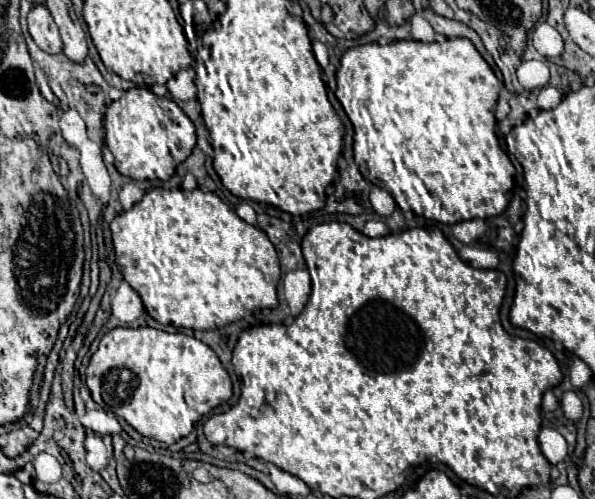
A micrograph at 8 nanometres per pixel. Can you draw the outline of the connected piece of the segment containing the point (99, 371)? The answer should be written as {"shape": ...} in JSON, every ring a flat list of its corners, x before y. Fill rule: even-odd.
{"shape":[[149,326,113,328,107,332,87,366,87,388,103,410,113,412,131,424,139,434,155,438,163,444,173,444,187,436,201,416,227,402,233,394,227,370,207,344,181,332,163,332]]}

